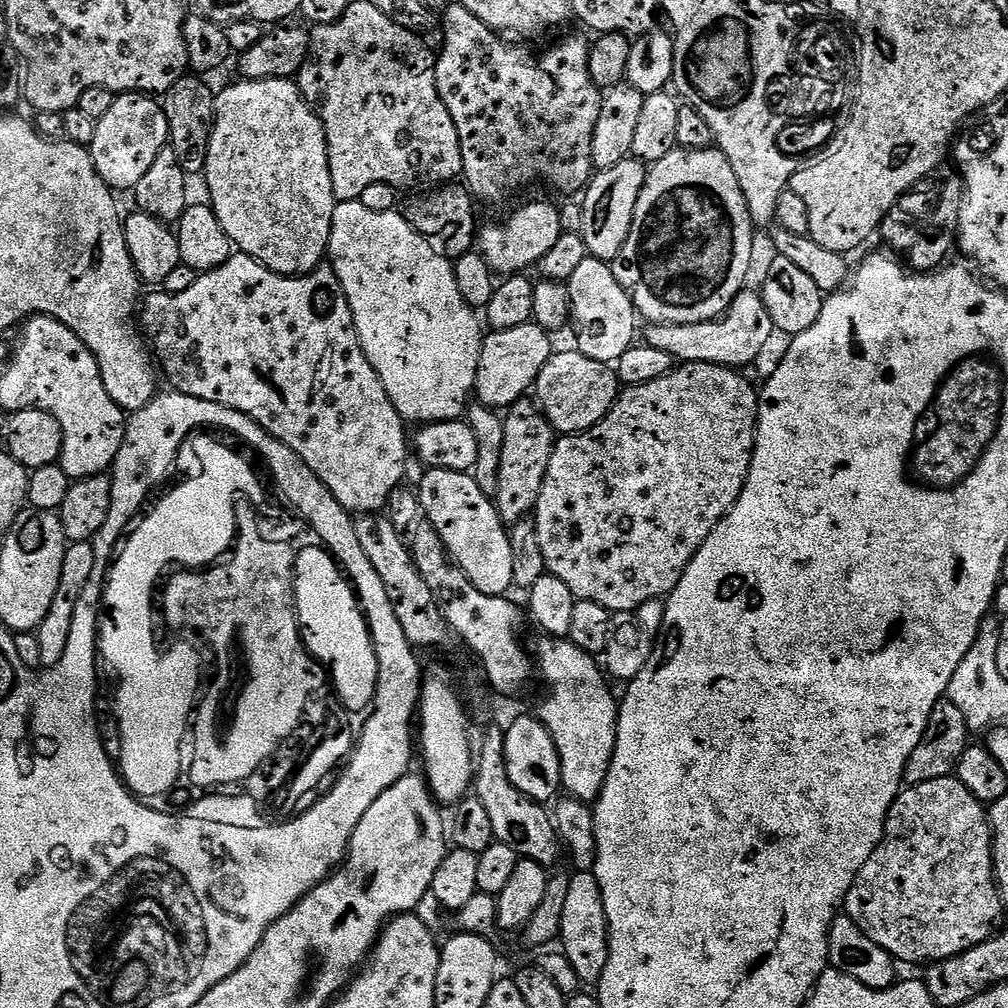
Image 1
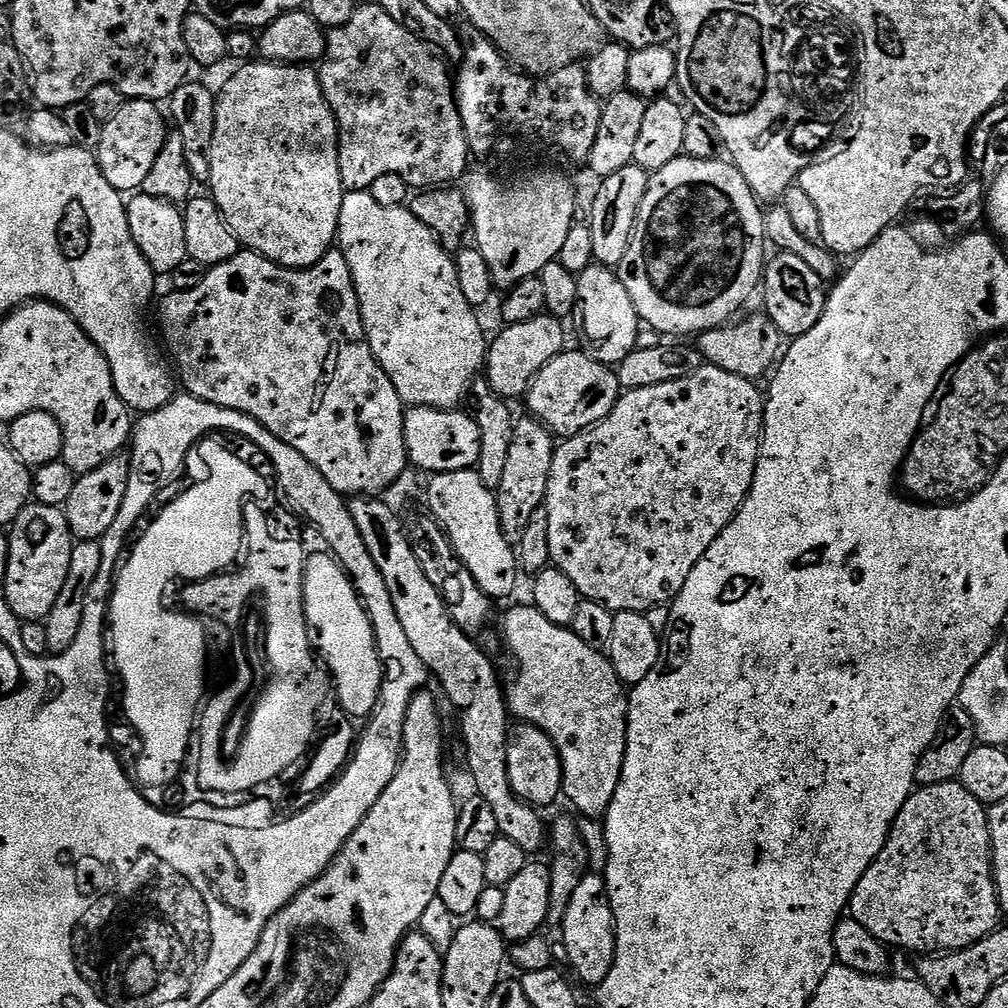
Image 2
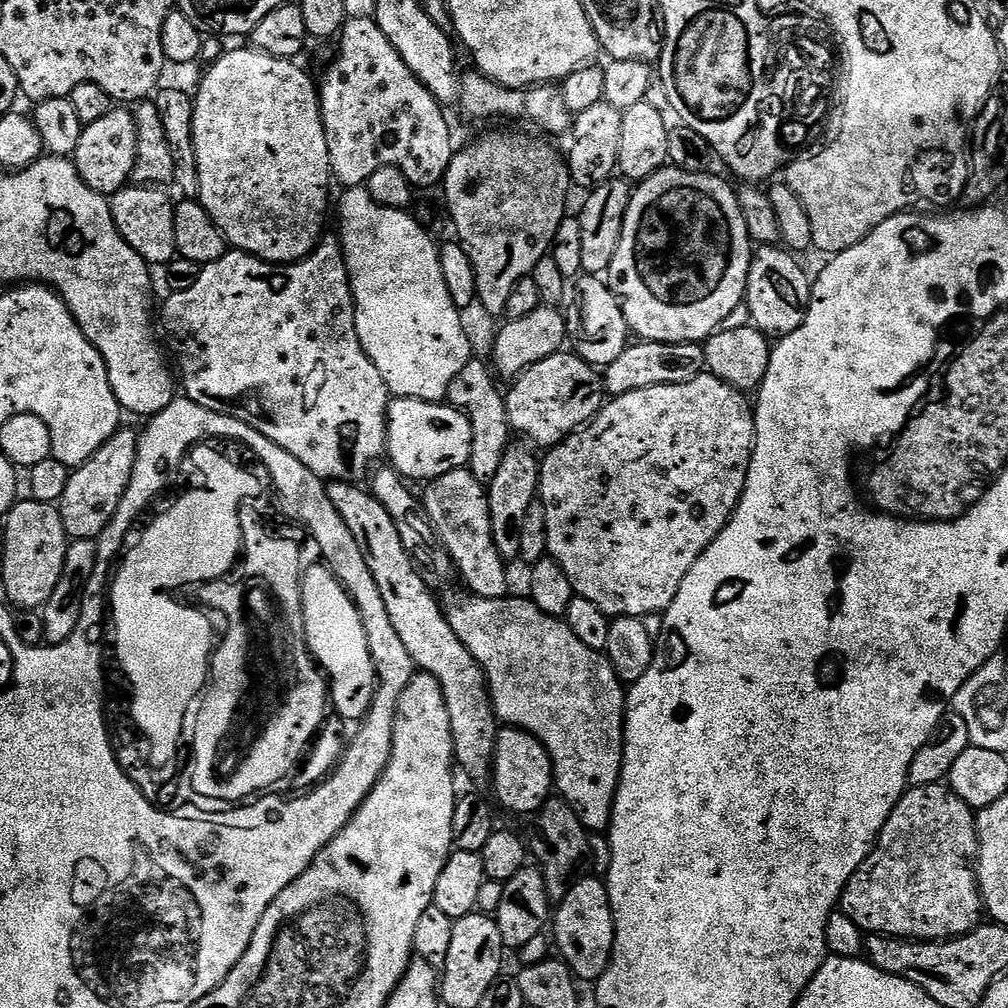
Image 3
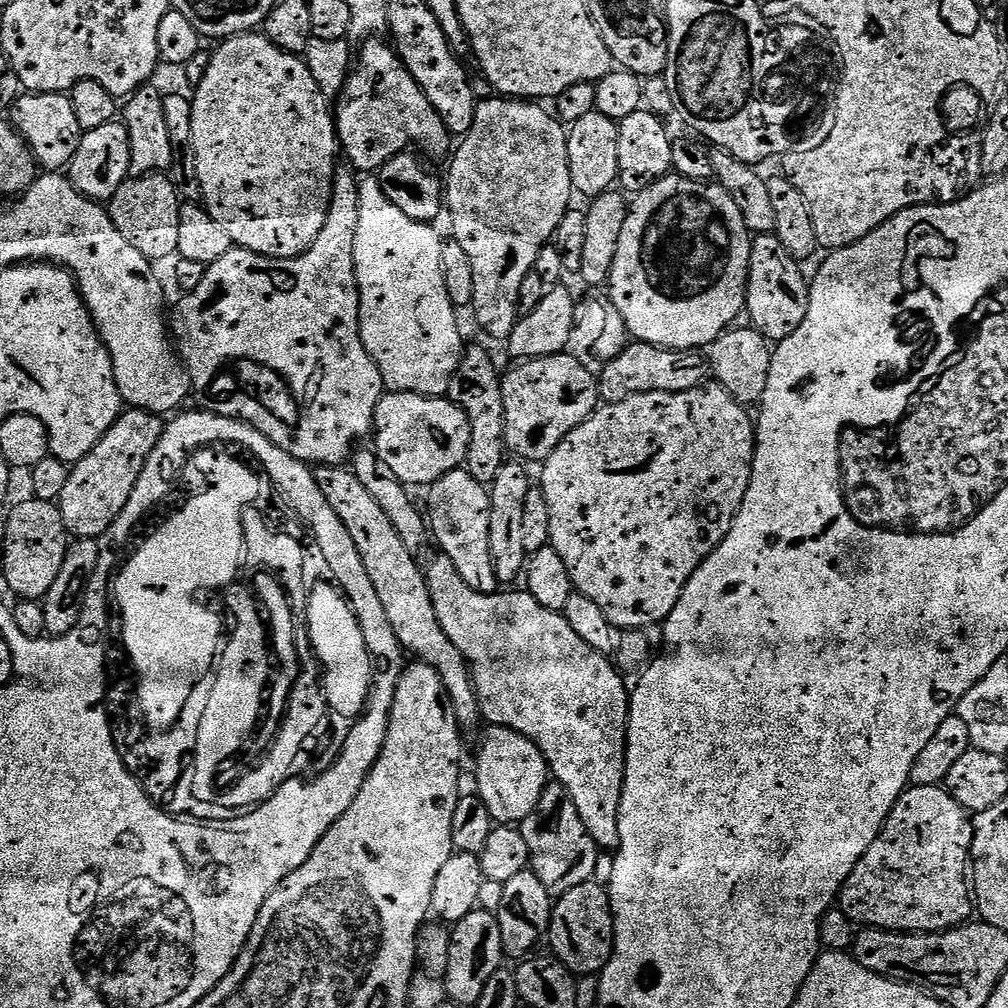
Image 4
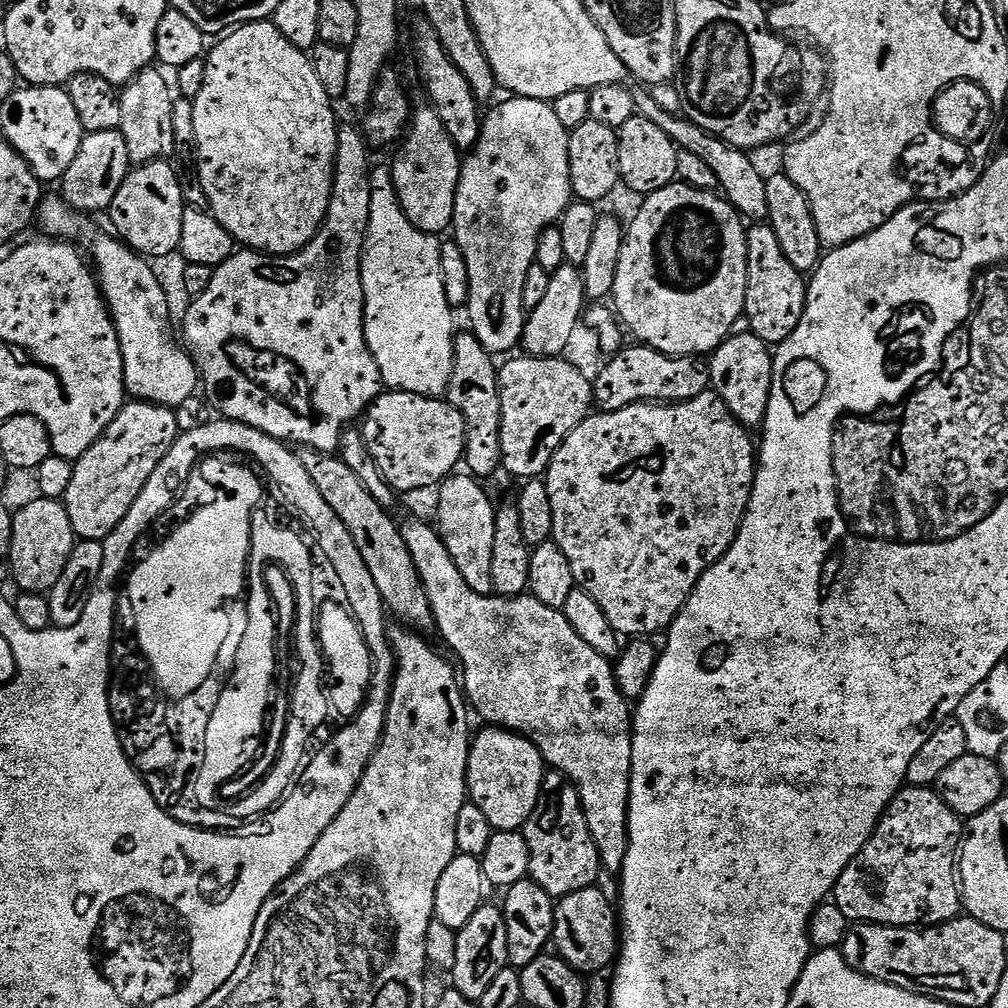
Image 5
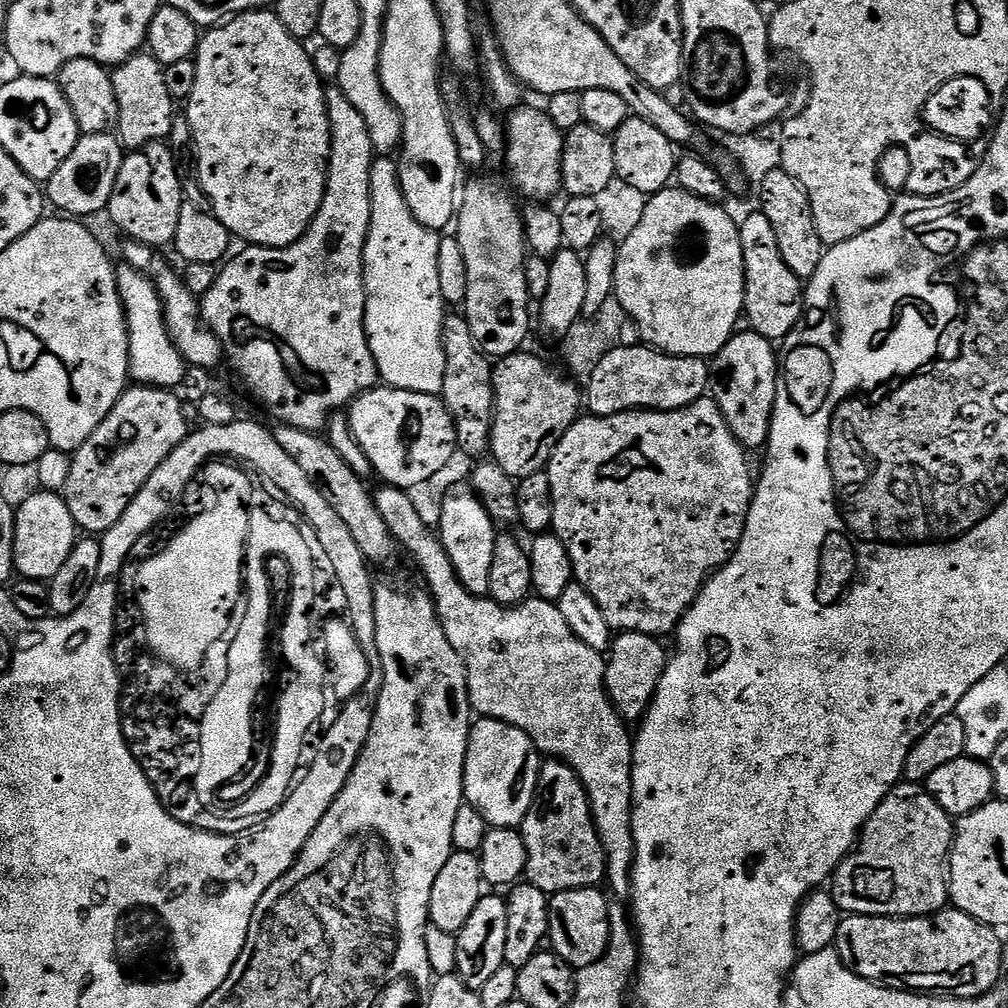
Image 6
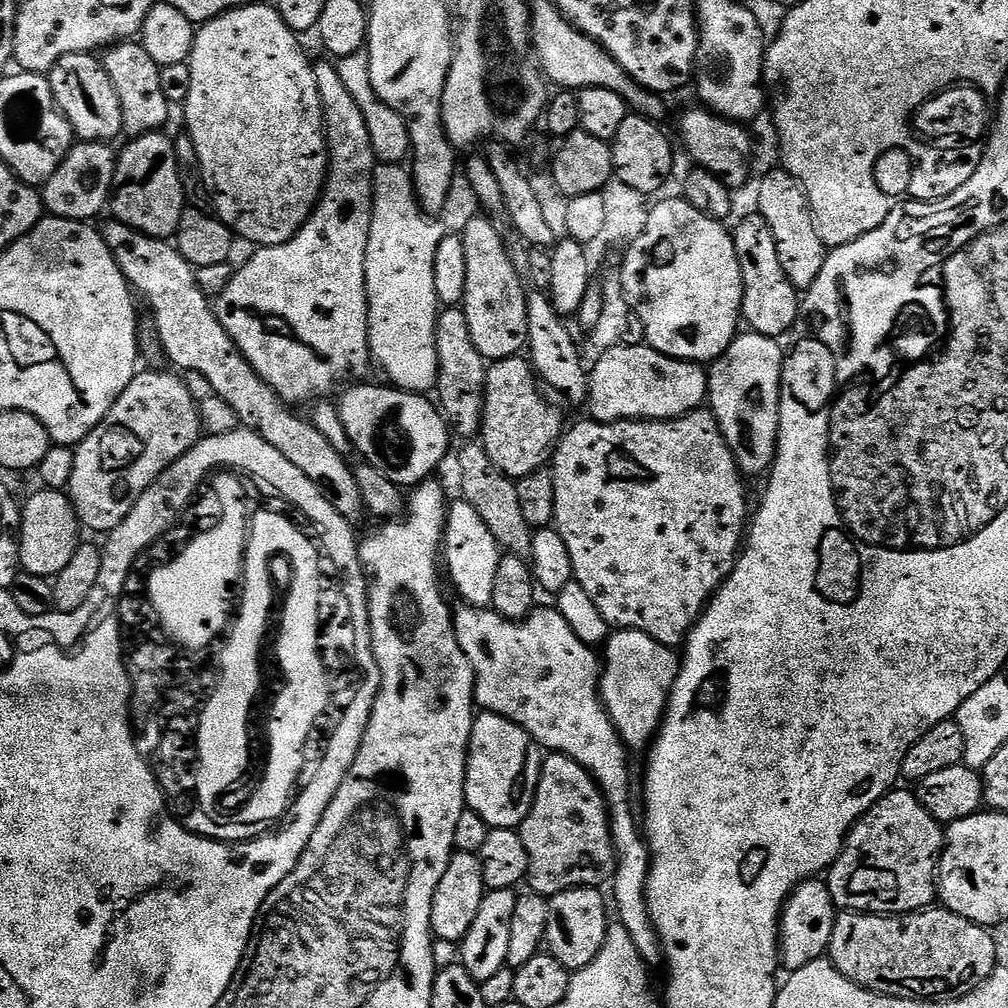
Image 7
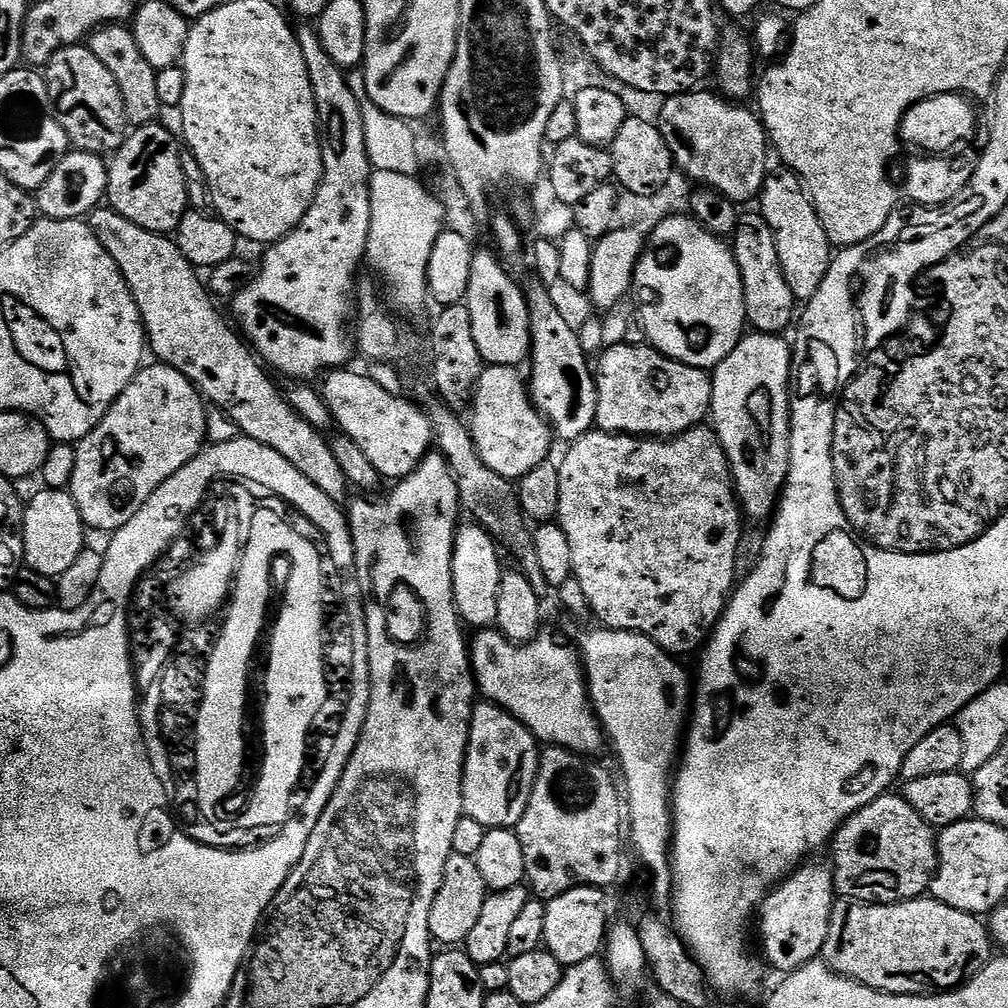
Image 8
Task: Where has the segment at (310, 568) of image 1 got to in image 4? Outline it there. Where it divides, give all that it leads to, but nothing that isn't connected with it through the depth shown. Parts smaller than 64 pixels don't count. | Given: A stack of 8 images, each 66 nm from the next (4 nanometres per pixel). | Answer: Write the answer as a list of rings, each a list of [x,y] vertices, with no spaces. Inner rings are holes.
[[[318,588],[312,599],[312,635],[315,637],[316,648],[324,660],[321,664],[328,664],[328,697],[322,700],[322,715],[324,724],[326,718],[332,718],[330,722],[336,722],[336,732],[344,732],[344,740],[334,740],[336,746],[334,750],[326,754],[312,754],[320,756],[318,760],[312,760],[312,764],[332,764],[336,760],[336,765],[340,764],[340,748],[348,748],[348,742],[352,739],[352,734],[360,724],[364,724],[364,709],[367,707],[368,697],[371,695],[371,685],[374,679],[374,664],[371,656],[364,654],[364,647],[361,644],[360,633],[357,632],[356,624],[352,621],[352,616],[344,608],[343,600],[332,592],[331,588]]]

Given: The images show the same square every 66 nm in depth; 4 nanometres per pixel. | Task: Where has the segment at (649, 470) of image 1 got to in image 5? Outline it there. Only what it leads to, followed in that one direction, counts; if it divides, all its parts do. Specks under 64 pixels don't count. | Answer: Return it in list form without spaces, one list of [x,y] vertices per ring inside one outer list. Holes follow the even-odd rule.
[[[714,391],[703,392],[689,400],[679,402],[645,402],[631,404],[622,410],[613,412],[597,411],[589,415],[578,427],[564,439],[562,446],[554,454],[548,464],[546,479],[550,490],[550,510],[554,510],[554,526],[552,539],[566,554],[570,561],[570,570],[574,570],[577,585],[602,606],[606,618],[610,618],[610,626],[624,638],[647,638],[655,631],[671,628],[676,615],[686,606],[696,583],[710,566],[714,566],[730,550],[736,541],[738,530],[744,521],[744,515],[750,502],[752,483],[756,481],[758,452],[749,429],[738,423],[730,414],[726,402]]]

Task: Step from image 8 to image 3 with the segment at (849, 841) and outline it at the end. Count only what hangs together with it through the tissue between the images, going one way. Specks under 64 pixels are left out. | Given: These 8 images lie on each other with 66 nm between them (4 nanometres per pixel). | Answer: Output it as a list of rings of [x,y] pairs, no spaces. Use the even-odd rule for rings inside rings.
[[[947,783],[927,784],[926,786],[912,786],[905,791],[904,796],[894,806],[886,826],[882,826],[882,834],[876,840],[876,846],[872,853],[862,862],[862,866],[850,878],[850,882],[844,887],[844,892],[840,896],[838,905],[839,911],[846,915],[864,931],[865,934],[875,934],[877,936],[894,936],[906,940],[922,940],[925,942],[939,942],[942,940],[955,940],[957,936],[964,936],[968,932],[973,932],[982,923],[982,913],[985,911],[984,901],[980,894],[980,881],[976,878],[974,861],[978,855],[978,845],[976,843],[976,812],[969,804],[962,802],[958,794],[954,794]]]

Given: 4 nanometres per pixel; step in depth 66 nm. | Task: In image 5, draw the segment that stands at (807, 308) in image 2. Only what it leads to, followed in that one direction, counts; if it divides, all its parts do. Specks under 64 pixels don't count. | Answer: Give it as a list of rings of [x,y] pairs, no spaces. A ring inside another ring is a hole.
[[[756,222],[747,229],[748,233],[748,277],[746,278],[746,302],[744,316],[750,327],[751,335],[769,346],[778,346],[794,334],[798,322],[802,322],[804,307],[808,305],[808,285],[805,277],[794,266],[790,266],[786,254],[782,254],[782,246],[778,246],[778,237],[767,222]]]

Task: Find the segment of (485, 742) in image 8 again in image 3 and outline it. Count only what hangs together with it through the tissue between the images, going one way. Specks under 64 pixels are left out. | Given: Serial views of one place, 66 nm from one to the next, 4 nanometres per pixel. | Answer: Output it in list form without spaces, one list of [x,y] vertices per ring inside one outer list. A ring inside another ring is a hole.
[[[511,726],[501,727],[496,734],[496,765],[492,767],[491,783],[496,784],[496,796],[502,807],[535,814],[544,807],[554,788],[552,759],[530,733]]]

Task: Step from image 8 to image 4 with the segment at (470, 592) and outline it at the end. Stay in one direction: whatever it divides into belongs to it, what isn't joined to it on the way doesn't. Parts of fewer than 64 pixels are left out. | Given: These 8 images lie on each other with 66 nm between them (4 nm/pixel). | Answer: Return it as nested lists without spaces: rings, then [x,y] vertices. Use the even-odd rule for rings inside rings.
[[[457,470],[447,473],[444,477],[442,477],[435,484],[431,485],[430,492],[432,492],[432,497],[429,498],[428,504],[432,507],[432,516],[430,512],[430,532],[434,537],[435,543],[436,540],[440,543],[439,551],[443,553],[443,555],[448,556],[450,558],[450,562],[454,562],[454,566],[458,570],[458,574],[461,576],[464,581],[468,583],[474,590],[478,590],[479,592],[495,592],[498,588],[498,581],[496,579],[496,575],[494,574],[494,562],[492,561],[492,555],[490,554],[490,492],[485,485],[479,484],[477,480],[472,477],[467,470]]]

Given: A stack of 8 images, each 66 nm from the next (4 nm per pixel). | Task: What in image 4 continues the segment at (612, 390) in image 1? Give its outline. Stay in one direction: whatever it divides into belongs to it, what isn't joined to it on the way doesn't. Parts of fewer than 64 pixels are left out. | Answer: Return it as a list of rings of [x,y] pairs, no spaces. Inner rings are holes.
[[[561,354],[517,363],[502,376],[502,398],[506,406],[504,442],[509,453],[521,461],[543,462],[601,403],[600,381],[576,356]]]

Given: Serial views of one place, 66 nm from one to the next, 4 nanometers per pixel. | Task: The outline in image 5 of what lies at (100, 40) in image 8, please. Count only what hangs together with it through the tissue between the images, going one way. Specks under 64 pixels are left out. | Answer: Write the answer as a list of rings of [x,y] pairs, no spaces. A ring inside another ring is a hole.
[[[156,66],[144,68],[129,84],[123,85],[120,92],[122,122],[118,131],[126,142],[129,165],[139,166],[155,160],[168,160],[176,148],[176,108],[172,105],[173,89],[170,87],[169,77],[167,80],[163,74],[165,75]]]

